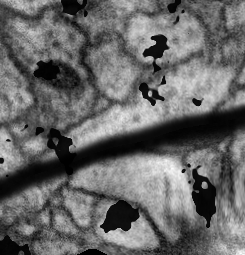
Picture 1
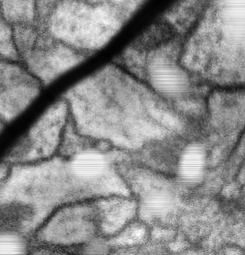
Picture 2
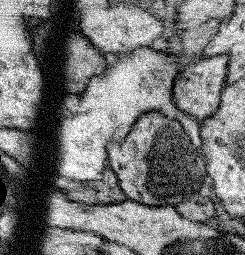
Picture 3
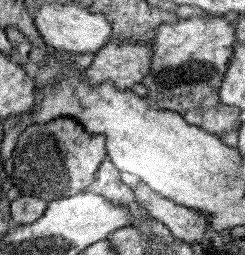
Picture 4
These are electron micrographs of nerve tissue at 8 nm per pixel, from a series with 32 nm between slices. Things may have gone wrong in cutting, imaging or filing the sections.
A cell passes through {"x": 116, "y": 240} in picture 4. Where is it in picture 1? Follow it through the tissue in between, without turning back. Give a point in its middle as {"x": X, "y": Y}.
{"x": 78, "y": 206}

